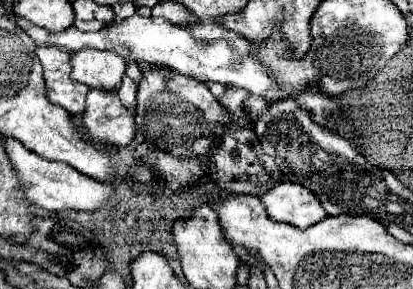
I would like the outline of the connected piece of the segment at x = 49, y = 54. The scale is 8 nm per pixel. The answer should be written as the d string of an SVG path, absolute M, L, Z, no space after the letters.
M44 46L36 50L36 56L44 66L48 100L62 106L68 114L82 114L86 92L90 88L70 78L70 54L56 46Z

